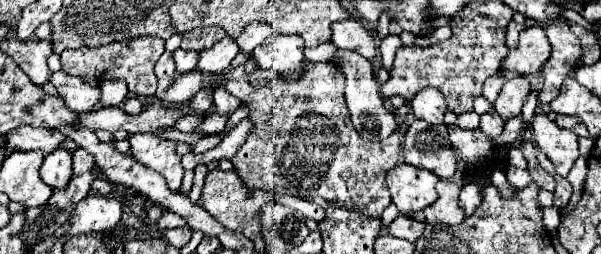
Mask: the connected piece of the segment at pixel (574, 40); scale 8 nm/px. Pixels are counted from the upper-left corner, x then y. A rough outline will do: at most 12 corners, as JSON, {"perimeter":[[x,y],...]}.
{"perimeter":[[568,24],[544,26],[552,54],[538,100],[550,104],[578,66],[582,46]]}

